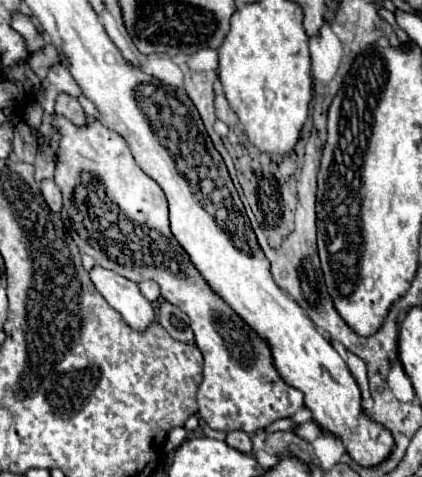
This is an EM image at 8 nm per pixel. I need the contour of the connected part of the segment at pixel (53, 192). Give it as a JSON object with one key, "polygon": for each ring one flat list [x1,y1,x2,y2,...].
{"polygon":[[42,180,40,188,42,188,42,196,44,196,46,204,50,206,50,210,58,214,62,210,62,192,60,192,60,188,54,184,54,180]]}

